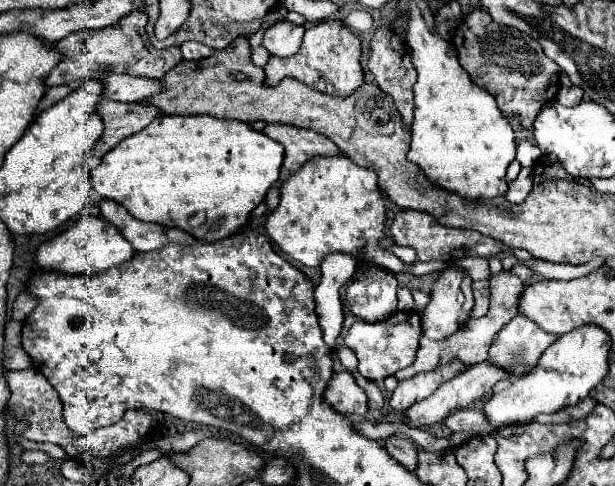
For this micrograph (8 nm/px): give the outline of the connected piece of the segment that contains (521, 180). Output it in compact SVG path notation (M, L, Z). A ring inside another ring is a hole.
M522 168L518 178L508 184L506 200L512 202L512 204L522 204L526 200L526 196L530 194L532 184L534 184L534 170L532 168Z

